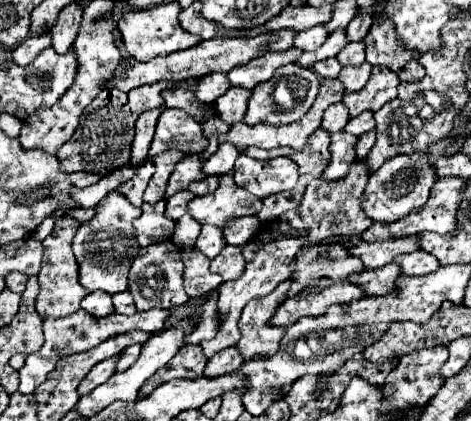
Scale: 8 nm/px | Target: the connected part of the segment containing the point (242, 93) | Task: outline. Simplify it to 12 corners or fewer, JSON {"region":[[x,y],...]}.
{"region":[[230,87],[216,99],[222,121],[230,125],[246,115],[250,93]]}

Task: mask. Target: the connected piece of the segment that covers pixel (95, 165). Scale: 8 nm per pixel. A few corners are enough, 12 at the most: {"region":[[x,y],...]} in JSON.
{"region":[[102,89],[56,157],[64,173],[130,161],[136,115]]}

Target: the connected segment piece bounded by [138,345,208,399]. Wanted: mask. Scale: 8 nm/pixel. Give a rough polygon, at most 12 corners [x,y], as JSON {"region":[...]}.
{"region":[[182,345],[168,365],[140,389],[140,399],[168,379],[194,379],[204,371],[200,345]]}

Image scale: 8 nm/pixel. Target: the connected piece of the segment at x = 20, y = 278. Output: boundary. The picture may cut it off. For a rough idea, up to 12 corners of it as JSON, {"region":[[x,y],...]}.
{"region":[[10,273],[6,287],[22,293],[28,281],[22,273]]}

